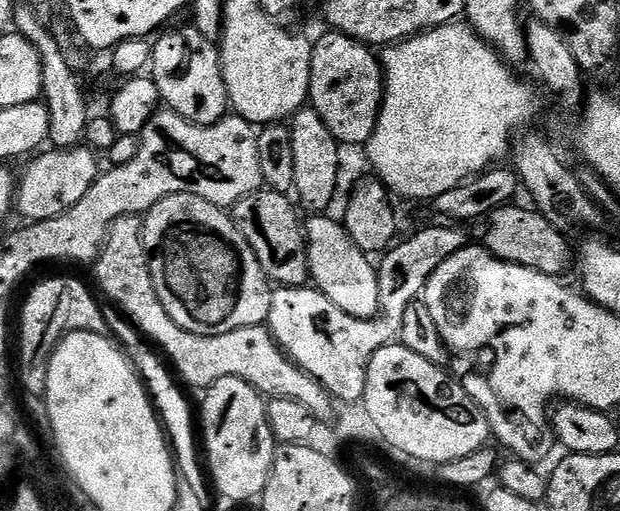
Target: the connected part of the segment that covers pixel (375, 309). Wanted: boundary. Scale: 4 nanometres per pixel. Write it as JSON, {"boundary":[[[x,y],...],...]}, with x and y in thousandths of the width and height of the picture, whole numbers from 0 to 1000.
{"boundary":[[[505,423],[500,425],[505,427],[500,434],[490,436],[498,483],[498,542],[503,558],[518,568],[521,579],[527,579],[527,587],[534,587],[534,595],[553,603],[553,611],[560,618],[606,622],[615,613],[615,579],[611,575],[611,548],[608,546],[610,523],[603,515],[602,521],[595,515],[600,513],[597,499],[574,481],[573,470],[568,468],[545,429],[542,434],[537,427],[524,425],[531,423]]]}

